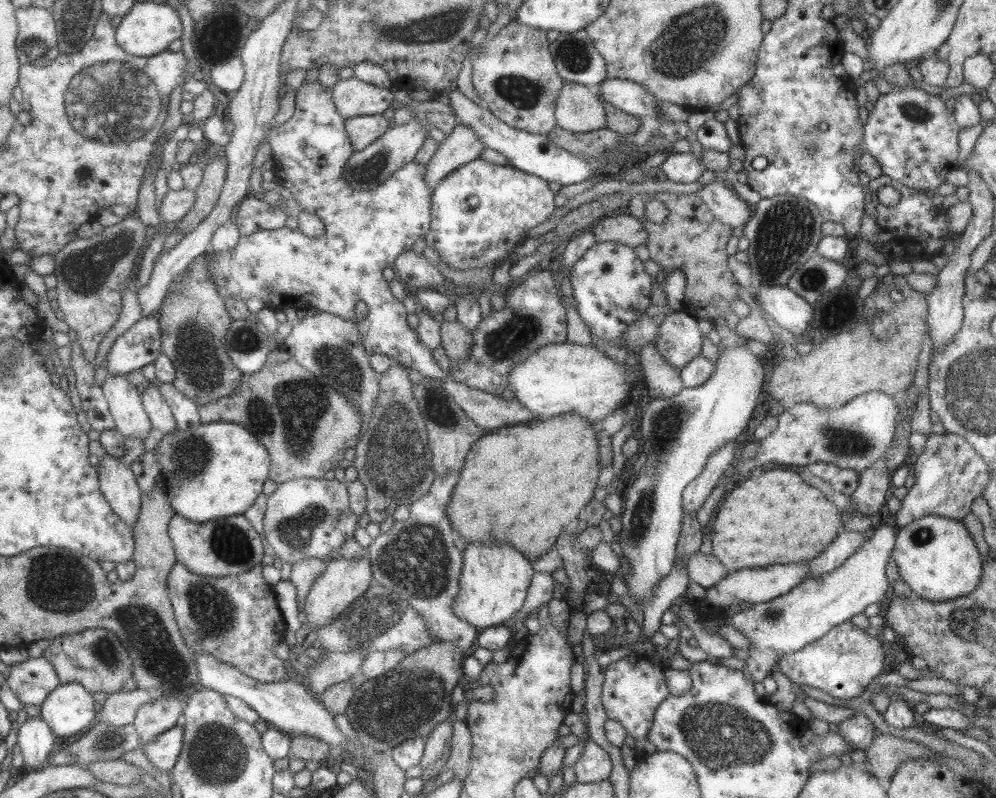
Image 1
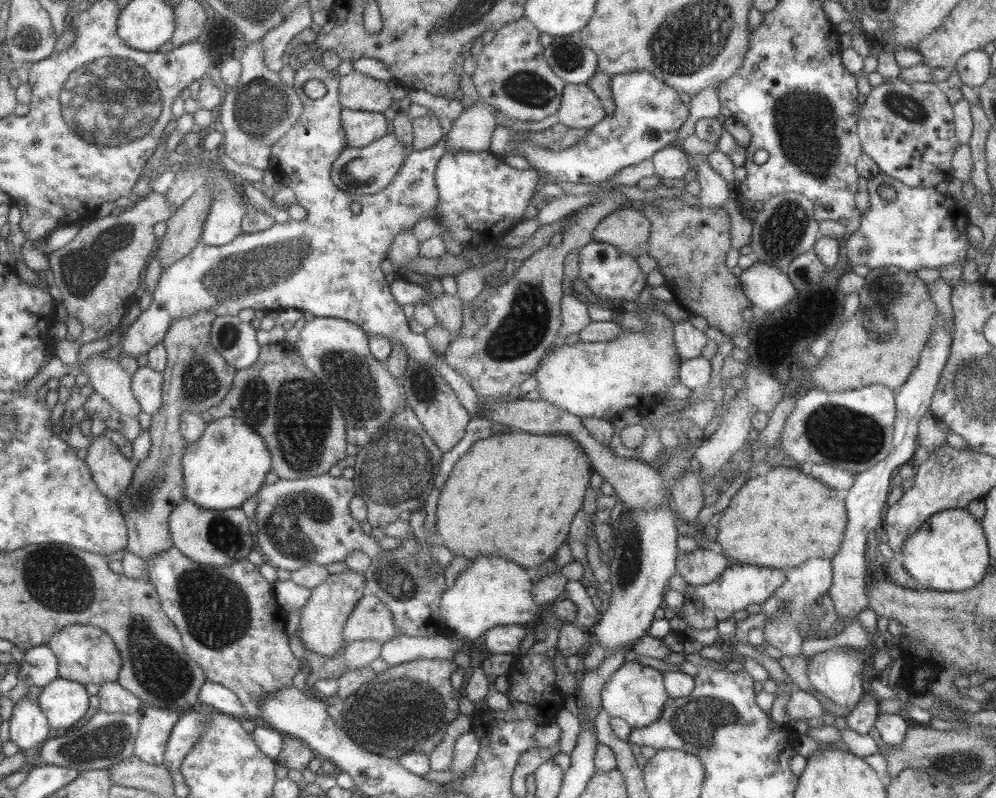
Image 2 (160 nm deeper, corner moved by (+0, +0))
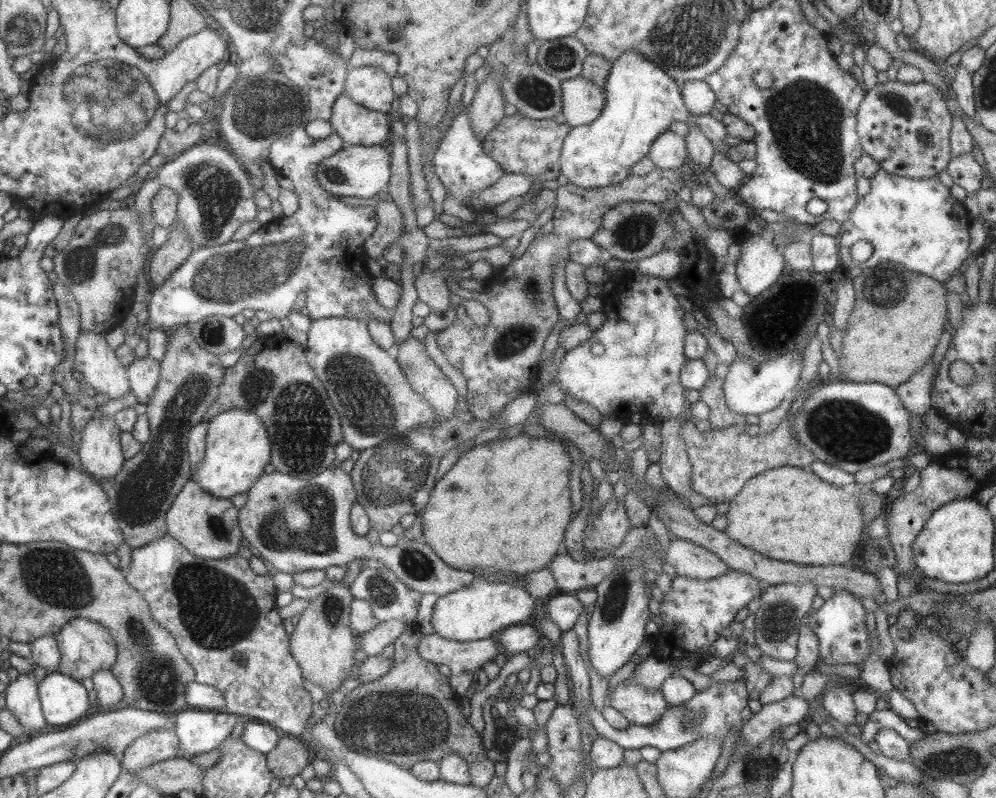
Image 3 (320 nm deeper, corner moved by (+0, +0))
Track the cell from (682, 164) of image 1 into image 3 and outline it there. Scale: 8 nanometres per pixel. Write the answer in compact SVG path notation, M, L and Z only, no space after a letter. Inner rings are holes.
M667 130L653 139L647 156L656 167L662 169L677 168L688 158L684 138L676 132Z

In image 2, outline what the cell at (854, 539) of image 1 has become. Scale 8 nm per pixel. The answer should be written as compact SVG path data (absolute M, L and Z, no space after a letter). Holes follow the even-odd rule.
M811 558L799 566L784 570L785 580L774 588L771 595L760 604L760 612L766 618L762 626L764 644L780 650L782 656L800 656L802 636L798 629L800 620L806 616L806 608L817 599L824 598L832 583L832 568L829 558Z

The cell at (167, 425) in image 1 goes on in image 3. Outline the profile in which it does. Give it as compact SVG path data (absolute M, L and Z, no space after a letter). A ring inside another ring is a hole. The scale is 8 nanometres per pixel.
M149 355L134 357L133 362L126 366L126 374L129 389L137 398L137 403L146 405L160 378L160 362Z

